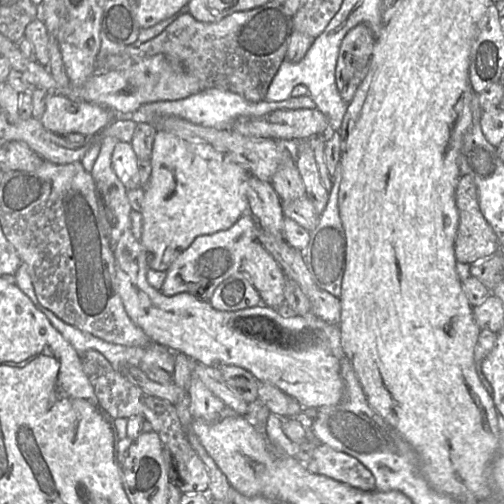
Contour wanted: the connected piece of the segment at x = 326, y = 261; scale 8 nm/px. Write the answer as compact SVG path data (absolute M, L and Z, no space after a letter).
M339 161L335 173L334 183L318 225L309 232L310 239L306 249L302 252L304 263L311 274L316 286L336 298L341 297L342 280L346 268L346 236L339 213L339 188L342 179L342 164Z

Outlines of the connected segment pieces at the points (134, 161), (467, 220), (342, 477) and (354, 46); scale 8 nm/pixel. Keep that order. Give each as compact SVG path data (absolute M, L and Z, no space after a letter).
M119 141L113 150L112 168L127 190L140 187L138 158L130 143Z
M461 175L455 192L459 223L454 242L456 261L473 264L501 251L494 230L481 213L473 178Z
M317 443L312 457L304 465L311 473L332 478L363 491L375 490L372 473L359 460L326 444Z
M366 24L353 27L342 41L336 66L336 84L341 98L349 104L371 63L376 39Z

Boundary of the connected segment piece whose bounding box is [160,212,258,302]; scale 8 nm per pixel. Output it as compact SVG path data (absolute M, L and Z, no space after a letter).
M247 212L227 230L196 237L166 272L160 292L168 297L187 293L201 301L208 302L221 282L241 271L241 263L247 247L257 240L257 230L256 220L250 212Z

